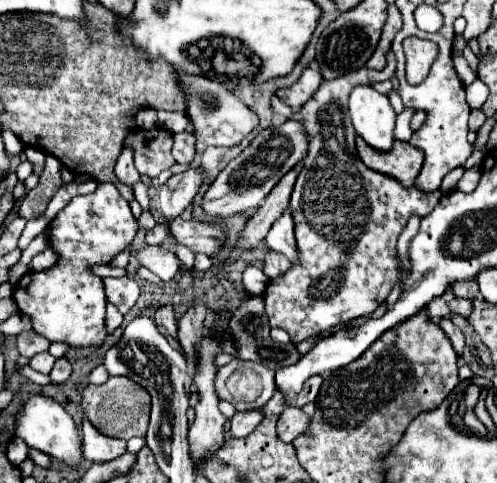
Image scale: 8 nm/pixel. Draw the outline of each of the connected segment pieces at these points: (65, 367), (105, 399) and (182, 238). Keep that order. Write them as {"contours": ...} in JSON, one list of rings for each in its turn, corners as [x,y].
{"contours":[[[[62,357],[62,359],[58,359],[58,361],[54,363],[52,371],[50,371],[52,383],[62,383],[62,381],[66,381],[66,379],[70,377],[70,373],[72,373],[72,365],[70,365],[64,357]]],[[[110,377],[100,387],[86,387],[82,391],[82,407],[92,425],[108,437],[124,441],[128,441],[130,437],[142,437],[142,439],[146,437],[150,419],[150,395],[146,393],[144,387],[136,385],[128,377]]],[[[176,217],[170,223],[170,241],[188,247],[194,253],[214,255],[224,241],[224,233],[218,225],[212,223],[198,219],[184,221],[182,217]]]]}

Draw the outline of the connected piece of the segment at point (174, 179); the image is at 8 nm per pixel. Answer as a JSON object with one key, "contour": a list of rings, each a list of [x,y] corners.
{"contour":[[[188,169],[180,175],[172,175],[166,185],[160,187],[160,211],[166,219],[182,215],[182,211],[192,203],[194,195],[202,187],[204,169]]]}

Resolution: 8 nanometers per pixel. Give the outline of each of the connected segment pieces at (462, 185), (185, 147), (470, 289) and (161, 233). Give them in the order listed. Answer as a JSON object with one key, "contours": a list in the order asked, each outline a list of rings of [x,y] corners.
{"contours":[[[[472,167],[464,173],[464,177],[458,181],[458,189],[464,193],[472,193],[480,181],[480,167]]],[[[182,131],[180,135],[174,135],[172,155],[174,155],[176,163],[190,165],[192,159],[194,159],[194,147],[196,147],[196,137],[194,137],[194,133]]],[[[456,281],[456,285],[452,285],[452,293],[456,297],[474,299],[478,295],[478,283],[476,281]]],[[[160,223],[154,229],[146,231],[146,243],[148,245],[162,245],[164,239],[166,239],[166,227]]]]}

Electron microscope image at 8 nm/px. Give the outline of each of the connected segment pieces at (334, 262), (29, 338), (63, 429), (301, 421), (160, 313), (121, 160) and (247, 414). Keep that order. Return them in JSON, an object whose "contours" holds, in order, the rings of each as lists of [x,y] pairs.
{"contours":[[[[393,53],[393,58],[390,58],[382,71],[370,71],[362,67],[360,71],[352,71],[344,77],[324,81],[312,95],[312,99],[308,99],[306,105],[294,113],[294,119],[298,119],[304,125],[308,137],[306,167],[300,171],[290,199],[290,211],[296,225],[298,261],[292,263],[292,267],[286,273],[272,279],[264,293],[266,315],[270,319],[270,325],[284,329],[294,343],[300,343],[306,337],[330,329],[338,323],[356,319],[360,315],[370,315],[378,305],[382,305],[394,289],[394,285],[398,283],[400,271],[396,261],[396,241],[400,233],[404,231],[412,215],[426,217],[428,213],[432,213],[432,209],[442,197],[440,191],[422,193],[416,187],[400,185],[400,181],[396,181],[394,177],[384,177],[382,173],[368,169],[356,153],[356,131],[352,129],[352,121],[348,117],[348,95],[352,87],[358,83],[376,83],[392,79],[396,64]]],[[[24,331],[18,335],[18,351],[24,357],[34,357],[36,353],[48,351],[50,341],[42,335],[38,335],[36,331]]],[[[40,393],[26,395],[26,401],[20,405],[16,413],[16,437],[20,437],[32,449],[40,449],[42,453],[48,453],[52,459],[64,465],[78,467],[82,461],[82,441],[76,431],[76,425],[72,417],[62,409],[62,405],[52,397]]],[[[286,407],[276,423],[276,435],[280,437],[280,441],[290,443],[294,437],[298,437],[300,433],[304,433],[304,429],[308,427],[310,417],[306,413],[302,413],[298,407]]],[[[162,305],[162,307],[158,307],[158,309],[156,309],[154,319],[156,319],[156,323],[158,323],[158,325],[166,327],[166,329],[168,329],[168,333],[170,333],[172,337],[176,337],[178,325],[176,325],[176,319],[174,319],[174,309],[172,309],[172,305]]],[[[124,149],[118,157],[118,163],[114,167],[114,173],[118,177],[120,183],[128,185],[128,187],[134,187],[138,181],[140,181],[140,173],[136,173],[136,167],[134,167],[134,159],[132,159],[132,151]]],[[[256,409],[256,411],[242,411],[242,413],[236,413],[232,419],[230,419],[230,433],[232,437],[246,437],[250,435],[256,425],[260,423],[262,419],[262,411]]]]}

